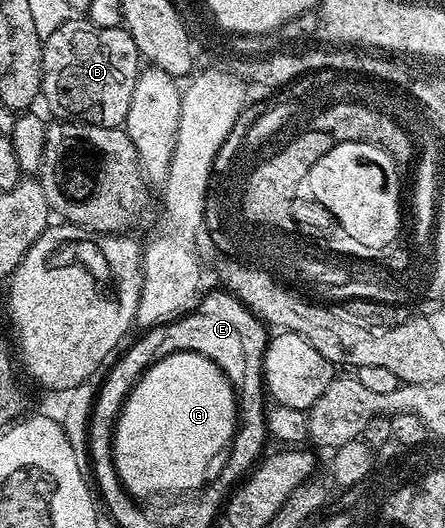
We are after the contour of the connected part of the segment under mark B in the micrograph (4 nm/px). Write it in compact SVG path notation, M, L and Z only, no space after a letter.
M70 17L63 25L59 25L59 29L55 29L55 33L51 33L51 37L47 37L41 44L43 49L43 81L41 82L41 95L43 99L49 102L49 107L53 111L66 111L69 117L84 117L91 124L101 124L105 127L120 128L127 117L127 109L131 109L131 97L135 93L135 85L139 74L139 56L137 46L131 37L131 33L125 30L124 26L115 29L99 29L99 25L90 23L85 17Z

